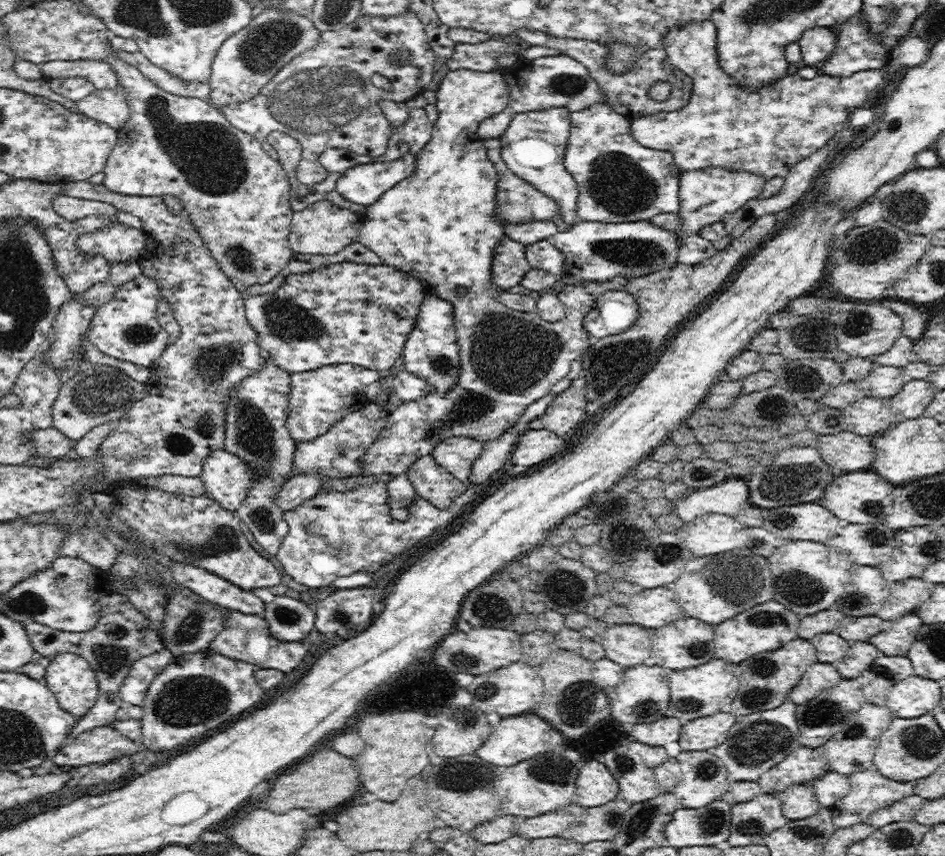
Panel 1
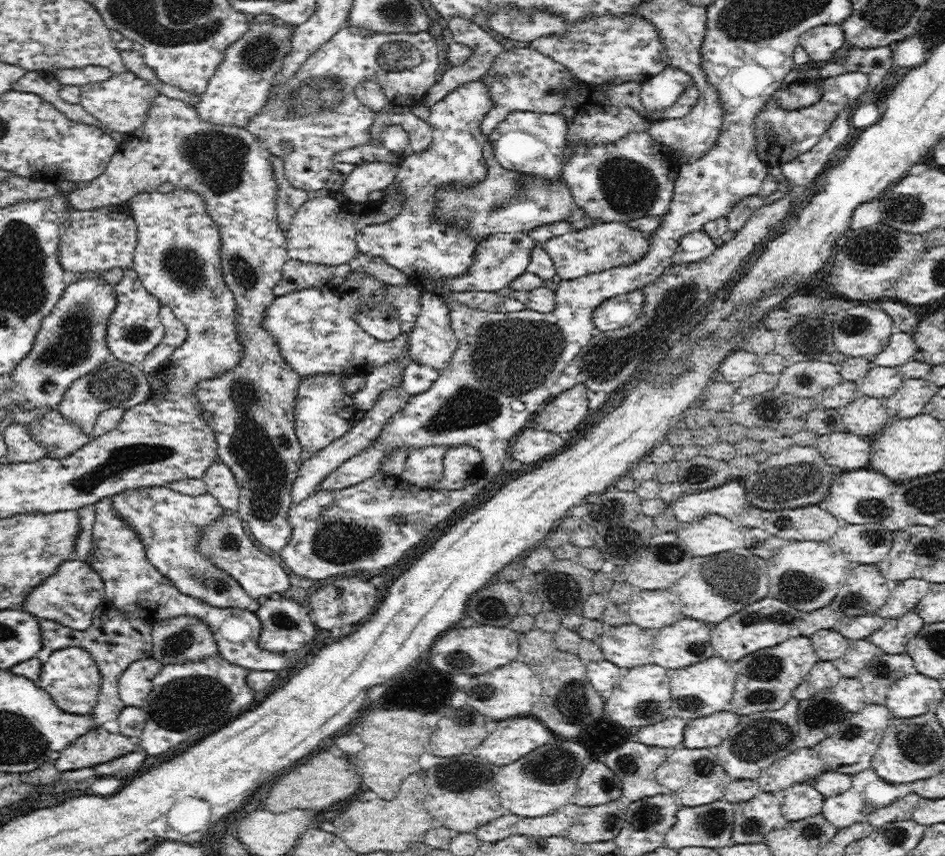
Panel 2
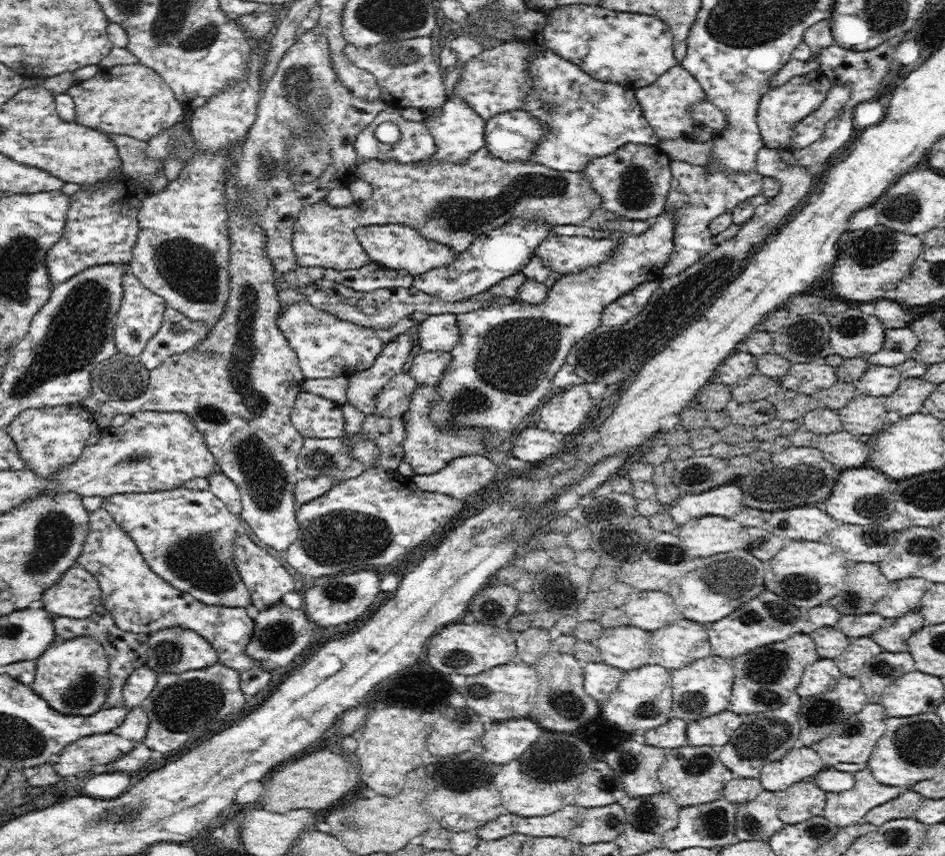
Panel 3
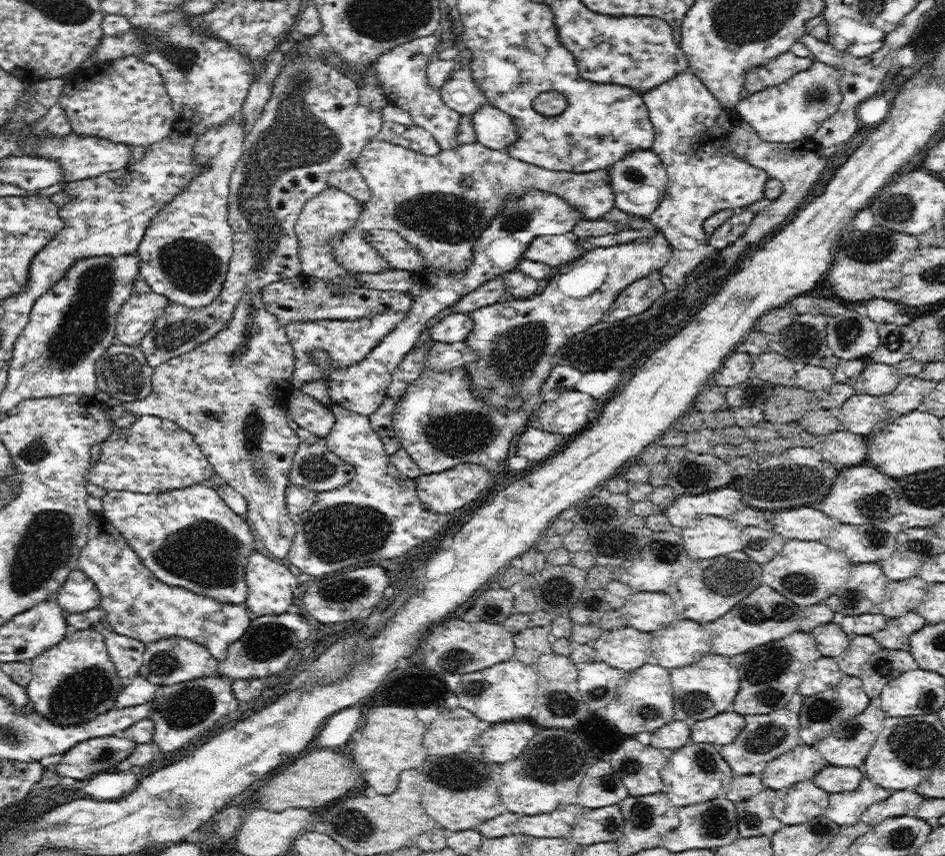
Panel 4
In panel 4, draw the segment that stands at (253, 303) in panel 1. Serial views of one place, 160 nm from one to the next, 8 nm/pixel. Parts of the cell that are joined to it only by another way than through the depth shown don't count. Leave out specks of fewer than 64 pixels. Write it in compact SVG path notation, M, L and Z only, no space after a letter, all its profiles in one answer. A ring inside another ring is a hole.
M386 311L382 314L374 314L374 316L366 316L366 318L356 320L307 320L287 324L284 326L285 331L296 357L292 386L300 388L305 382L322 379L324 376L326 367L320 367L314 361L314 357L312 357L314 350L325 350L329 354L329 366L331 368L352 366L352 364L364 360L372 352L372 348L376 348L382 339L396 328L396 324L402 322L406 316L406 313Z

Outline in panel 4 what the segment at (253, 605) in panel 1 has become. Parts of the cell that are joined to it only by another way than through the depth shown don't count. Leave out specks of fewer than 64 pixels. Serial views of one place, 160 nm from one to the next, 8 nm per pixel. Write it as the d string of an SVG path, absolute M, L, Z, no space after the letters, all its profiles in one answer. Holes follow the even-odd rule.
M201 483L193 484L186 488L180 488L168 492L161 493L142 493L130 492L128 490L110 490L101 498L102 500L102 514L118 531L124 536L128 545L134 549L138 558L142 561L145 568L148 568L154 577L170 586L182 587L201 594L202 596L209 596L218 602L230 604L245 605L247 598L247 584L245 583L245 570L249 561L249 554L254 550L254 537L250 531L250 526L245 522L243 516L236 515L228 505L223 501L223 498L218 494L217 490L212 487L206 487Z

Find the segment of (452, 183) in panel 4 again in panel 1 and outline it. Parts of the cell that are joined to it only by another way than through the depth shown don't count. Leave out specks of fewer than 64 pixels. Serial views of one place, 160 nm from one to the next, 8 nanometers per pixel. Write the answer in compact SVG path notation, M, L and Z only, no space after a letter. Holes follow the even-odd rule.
M499 138L485 139L485 147L487 148L487 155L494 164L495 170L498 174L498 184L496 184L496 210L494 210L494 217L504 226L510 223L525 223L530 221L548 220L550 218L557 218L559 215L559 206L555 200L534 188L530 183L522 180L511 172L504 159L501 157L500 148L501 140ZM320 200L310 204L301 211L293 213L288 242L295 253L326 255L336 254L348 244L358 241L359 229L364 216L353 210L340 208L329 200Z

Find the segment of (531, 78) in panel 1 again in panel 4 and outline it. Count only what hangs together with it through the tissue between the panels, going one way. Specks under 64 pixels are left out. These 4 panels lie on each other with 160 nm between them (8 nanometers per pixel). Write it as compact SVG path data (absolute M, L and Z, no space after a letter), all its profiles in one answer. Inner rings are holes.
M471 64L453 72L441 87L441 98L446 107L461 115L472 115L489 102L472 77Z

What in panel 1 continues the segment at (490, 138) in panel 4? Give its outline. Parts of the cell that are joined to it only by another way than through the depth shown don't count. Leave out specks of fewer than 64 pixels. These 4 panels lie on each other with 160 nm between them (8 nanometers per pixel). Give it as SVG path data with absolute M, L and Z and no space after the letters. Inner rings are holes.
M548 108L538 111L521 112L512 117L510 124L508 124L508 128L506 128L499 138L501 140L500 154L507 168L511 172L514 172L516 176L522 178L522 180L530 183L534 188L537 188L540 192L543 192L546 196L555 200L559 206L561 220L566 222L568 226L572 226L576 223L576 200L578 200L576 181L574 177L566 171L564 165L565 148L571 128L570 114L571 112L566 108Z

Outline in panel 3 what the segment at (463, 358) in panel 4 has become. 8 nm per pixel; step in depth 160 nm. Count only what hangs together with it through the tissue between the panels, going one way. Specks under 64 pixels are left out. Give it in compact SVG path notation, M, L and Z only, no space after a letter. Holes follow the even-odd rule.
M424 350L414 356L409 373L418 385L436 386L446 368L449 367L450 361L451 354L449 352Z

